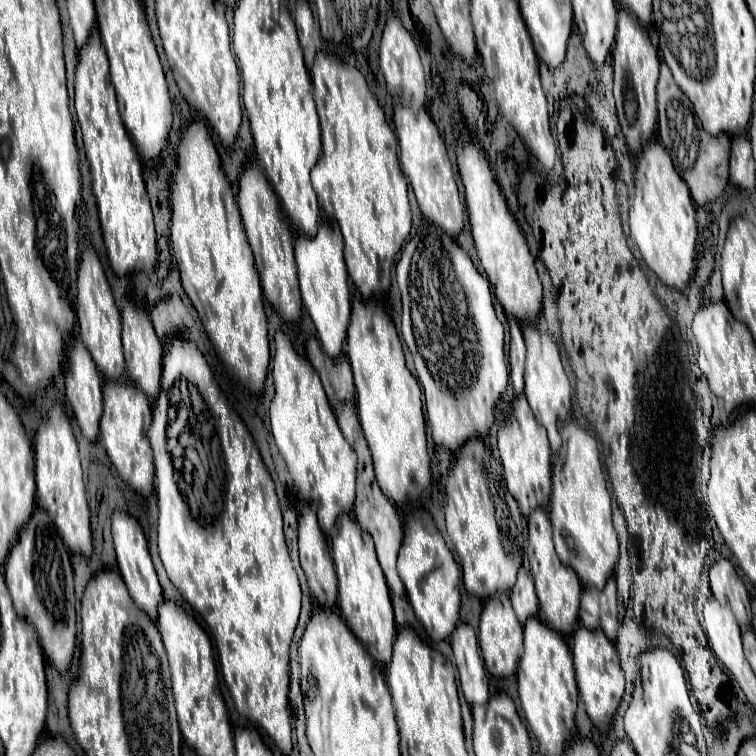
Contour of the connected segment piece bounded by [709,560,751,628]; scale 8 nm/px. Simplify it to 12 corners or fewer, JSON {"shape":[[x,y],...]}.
{"shape":[[729,560],[709,570],[711,592],[741,628],[751,626],[749,594]]}

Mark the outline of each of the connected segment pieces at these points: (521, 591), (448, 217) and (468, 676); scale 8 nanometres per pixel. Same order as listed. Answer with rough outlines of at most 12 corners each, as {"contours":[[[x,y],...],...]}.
{"contours":[[[521,568],[511,588],[517,620],[539,614],[533,578]],[[395,104],[399,164],[423,218],[463,230],[445,142],[427,112]],[[457,624],[451,648],[469,706],[489,698],[475,630]]]}

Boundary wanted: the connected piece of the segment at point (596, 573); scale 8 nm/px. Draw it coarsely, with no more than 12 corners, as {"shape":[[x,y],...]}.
{"shape":[[561,424],[559,560],[601,590],[619,560],[595,438]]}

